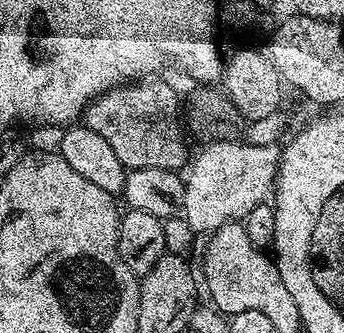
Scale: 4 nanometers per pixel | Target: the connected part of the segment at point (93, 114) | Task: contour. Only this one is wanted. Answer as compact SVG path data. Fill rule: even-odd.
M148 77L114 87L95 98L84 112L85 126L100 134L129 170L154 168L178 171L187 164L190 155L184 139L181 98L178 99L170 84L158 78Z

